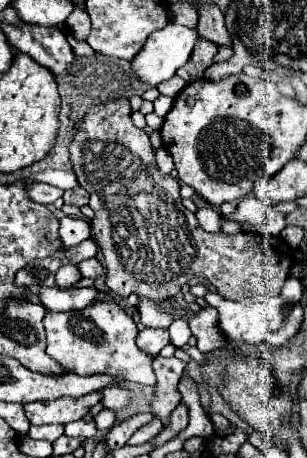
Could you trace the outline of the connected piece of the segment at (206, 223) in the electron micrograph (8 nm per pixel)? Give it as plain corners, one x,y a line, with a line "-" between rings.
209,206
197,210
197,220
199,220
201,228
207,230
207,232
219,232
221,230
219,228
219,214

